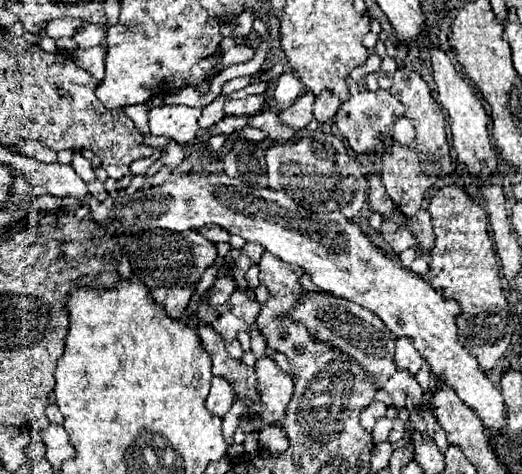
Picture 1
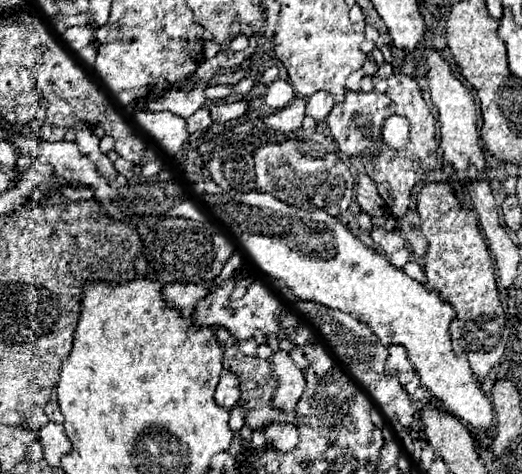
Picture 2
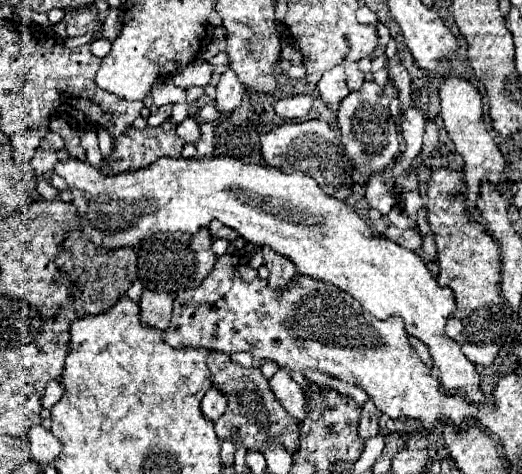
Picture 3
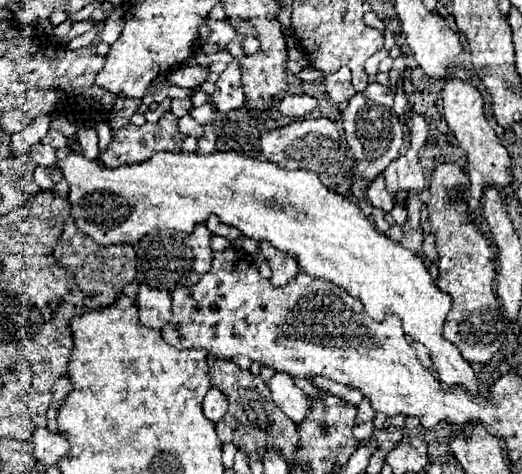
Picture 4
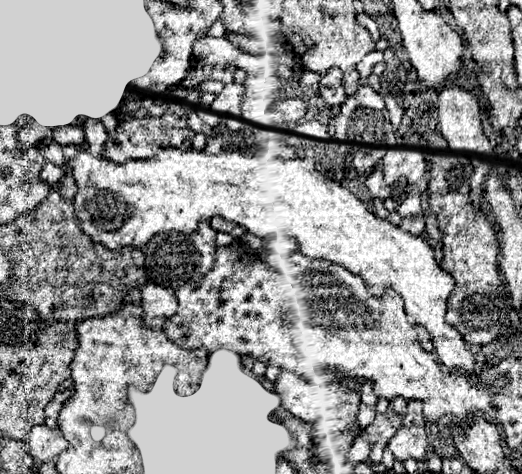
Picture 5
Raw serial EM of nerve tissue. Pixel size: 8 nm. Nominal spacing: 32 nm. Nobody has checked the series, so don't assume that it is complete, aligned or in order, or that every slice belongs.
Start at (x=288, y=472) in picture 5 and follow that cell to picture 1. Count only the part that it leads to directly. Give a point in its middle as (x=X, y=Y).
(x=272, y=438)

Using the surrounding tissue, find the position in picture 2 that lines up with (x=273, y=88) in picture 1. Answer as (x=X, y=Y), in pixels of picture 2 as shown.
(x=264, y=94)

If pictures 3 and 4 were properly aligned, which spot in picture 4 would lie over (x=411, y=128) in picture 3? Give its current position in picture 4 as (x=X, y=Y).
(x=414, y=126)

